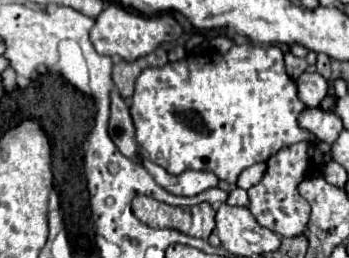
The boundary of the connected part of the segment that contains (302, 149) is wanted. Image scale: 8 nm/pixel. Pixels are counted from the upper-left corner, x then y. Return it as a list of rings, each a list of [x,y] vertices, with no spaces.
[[[300,141],[300,143],[294,143],[286,149],[280,149],[274,157],[270,157],[266,161],[266,173],[260,179],[260,183],[256,183],[248,189],[248,199],[250,199],[248,209],[254,215],[254,219],[262,227],[278,233],[280,237],[302,235],[306,231],[306,225],[310,219],[310,205],[298,193],[298,185],[314,173],[312,171],[314,161],[310,161],[308,147],[310,147],[308,141]]]

